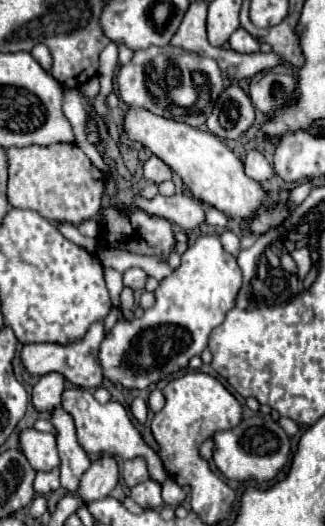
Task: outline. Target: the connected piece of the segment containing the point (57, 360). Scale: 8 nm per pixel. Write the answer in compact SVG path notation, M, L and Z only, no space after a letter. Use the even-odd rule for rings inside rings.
M98 321L98 323L92 323L88 327L86 335L74 343L64 343L64 345L60 345L60 343L32 343L32 345L24 345L22 363L30 375L44 375L50 371L58 371L68 381L72 381L76 387L92 389L92 387L98 387L104 379L100 363L96 359L98 345L102 339L104 339L104 323Z

